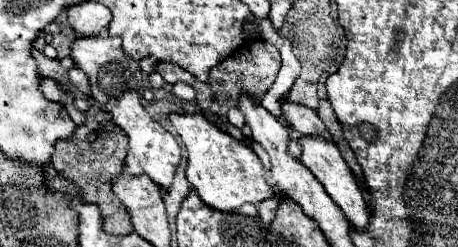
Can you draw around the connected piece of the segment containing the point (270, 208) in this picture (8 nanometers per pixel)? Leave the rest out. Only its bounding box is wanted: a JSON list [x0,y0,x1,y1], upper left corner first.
[256,196,282,224]

